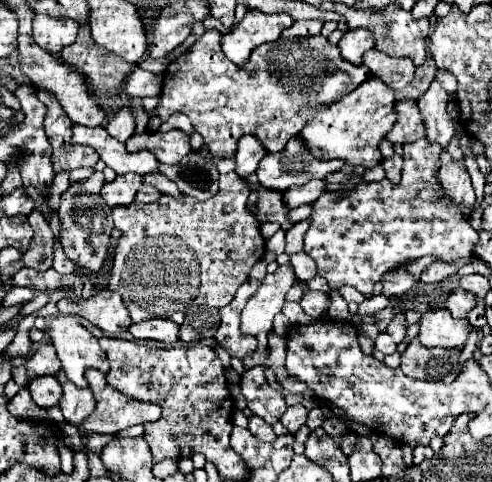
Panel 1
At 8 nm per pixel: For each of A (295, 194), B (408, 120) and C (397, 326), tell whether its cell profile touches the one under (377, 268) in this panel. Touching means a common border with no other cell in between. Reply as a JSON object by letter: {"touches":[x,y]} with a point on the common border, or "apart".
{"A":{"touches":[318,198]},"B":{"touches":[413,141]},"C":"apart"}

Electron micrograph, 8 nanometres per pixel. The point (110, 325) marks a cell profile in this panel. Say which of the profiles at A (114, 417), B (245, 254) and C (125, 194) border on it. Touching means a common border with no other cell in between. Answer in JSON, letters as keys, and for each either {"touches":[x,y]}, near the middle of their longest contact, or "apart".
{"A":"apart","B":{"touches":[122,302]},"C":"apart"}

